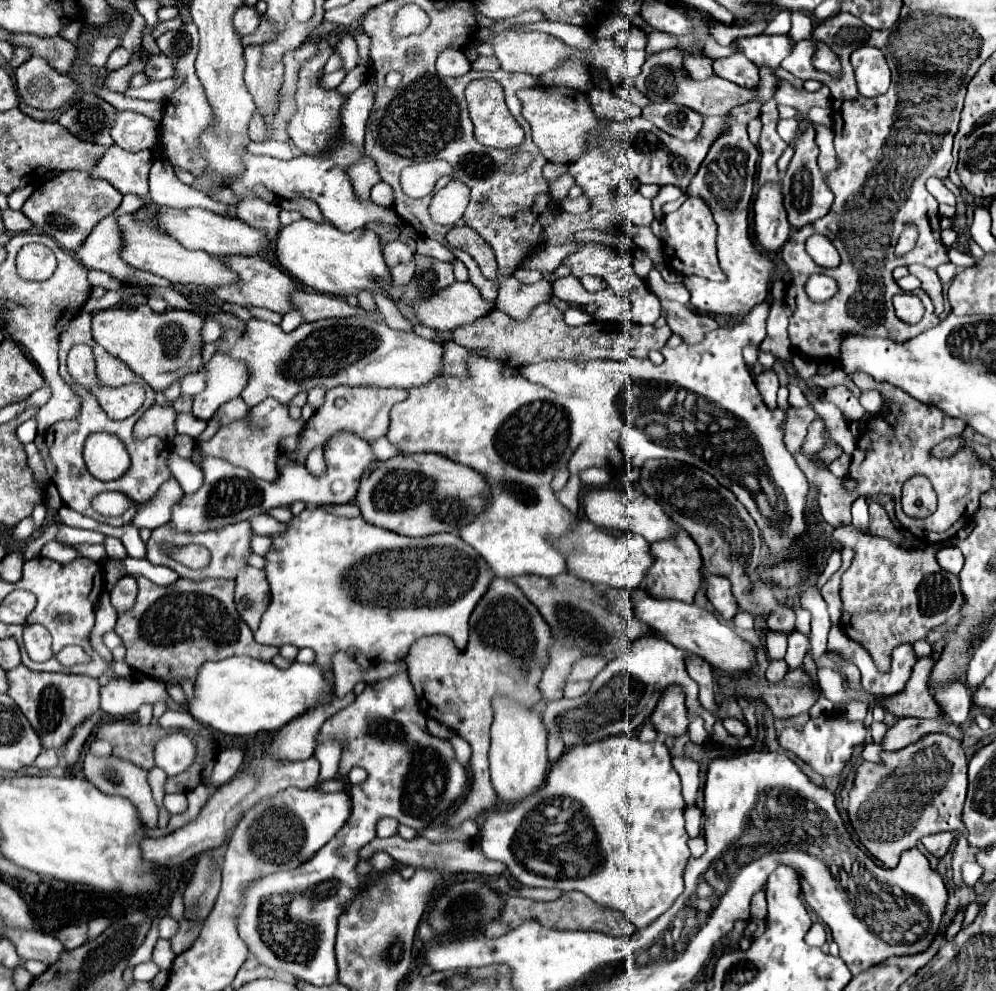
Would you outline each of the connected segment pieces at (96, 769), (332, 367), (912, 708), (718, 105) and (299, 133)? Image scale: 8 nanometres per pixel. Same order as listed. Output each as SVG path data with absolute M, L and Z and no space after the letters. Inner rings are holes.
M86 754L86 760L84 760L84 776L86 780L90 780L98 790L106 792L106 794L114 794L114 796L124 796L128 798L136 808L138 808L138 814L140 818L144 820L144 824L148 828L158 828L158 806L154 804L154 798L152 798L152 792L150 792L150 786L148 786L148 772L132 762L126 762L126 760L120 760L116 756L106 756L106 758L96 758L92 754Z
M226 312L214 318L226 328L218 340L218 352L244 360L250 370L248 386L242 392L242 400L250 408L266 398L288 404L298 392L308 392L314 386L394 386L408 390L442 374L444 348L440 342L420 338L414 332L392 330L388 324L380 324L370 316L304 322L290 334L282 332L276 324L256 318L242 322Z
M920 658L914 666L914 672L910 676L910 682L904 692L894 694L894 696L884 696L884 694L872 695L872 700L878 702L886 712L890 712L894 718L939 718L941 713L938 704L928 692L928 676L932 672L934 660L930 658Z
M668 48L668 50L662 50L662 52L654 52L646 58L644 66L642 66L642 74L636 78L636 88L642 90L642 94L646 94L648 98L652 100L670 100L670 102L676 102L676 104L682 104L682 106L688 106L692 108L694 112L702 114L702 116L724 116L728 114L734 106L740 106L740 104L746 104L746 102L756 102L756 104L764 104L766 100L772 98L776 86L778 84L778 78L772 74L770 68L762 68L762 84L760 84L760 92L752 92L752 90L746 90L734 82L728 82L726 78L720 78L716 74L712 74L710 78L698 82L698 80L692 80L690 74L686 74L686 68L682 66L682 60L684 60L684 52L678 50L678 48Z
M320 40L318 54L314 58L306 60L298 70L298 82L296 82L296 92L294 92L296 114L288 120L286 132L302 154L328 154L332 150L334 138L342 130L340 110L342 110L342 104L346 104L348 96L340 94L336 88L326 90L320 86L320 78L324 74L324 66L326 66L326 60L330 58L330 54L332 54L332 46L324 40Z

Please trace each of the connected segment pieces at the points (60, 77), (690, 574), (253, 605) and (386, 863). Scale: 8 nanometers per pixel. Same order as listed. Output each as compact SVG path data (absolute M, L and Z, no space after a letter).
M30 58L16 68L18 94L26 104L40 110L56 110L70 102L78 84L64 74L54 72L42 58Z
M678 532L678 538L654 542L652 552L656 562L646 574L646 592L660 600L684 600L688 604L694 602L696 590L702 584L702 558L700 548L692 540L692 536L686 532Z
M248 566L236 578L236 608L244 622L256 630L262 612L270 606L270 584L266 572Z
M378 852L376 856L370 858L370 862L372 862L376 872L386 872L386 870L392 870L396 866L396 860L386 852Z

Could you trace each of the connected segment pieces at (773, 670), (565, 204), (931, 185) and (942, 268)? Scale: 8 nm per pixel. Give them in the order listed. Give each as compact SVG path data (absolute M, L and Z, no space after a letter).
M770 660L770 666L766 670L766 678L770 682L780 682L786 672L788 672L788 664L784 660Z
M582 194L578 198L565 198L562 201L562 209L571 214L582 214L590 208L590 200Z
M935 177L929 178L926 187L939 204L956 205L955 195L944 185L941 179Z
M946 262L946 264L940 264L940 266L936 268L936 272L938 272L940 280L942 280L944 284L948 284L948 282L954 278L954 274L956 274L956 266L954 266L952 262Z

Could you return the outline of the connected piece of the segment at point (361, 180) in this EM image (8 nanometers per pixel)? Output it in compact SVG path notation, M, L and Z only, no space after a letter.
M366 154L362 156L360 162L354 162L350 168L346 168L346 174L352 180L354 192L358 194L358 198L368 200L370 198L370 190L372 186L376 186L382 178L378 176L378 168L374 164L374 160L370 160Z

